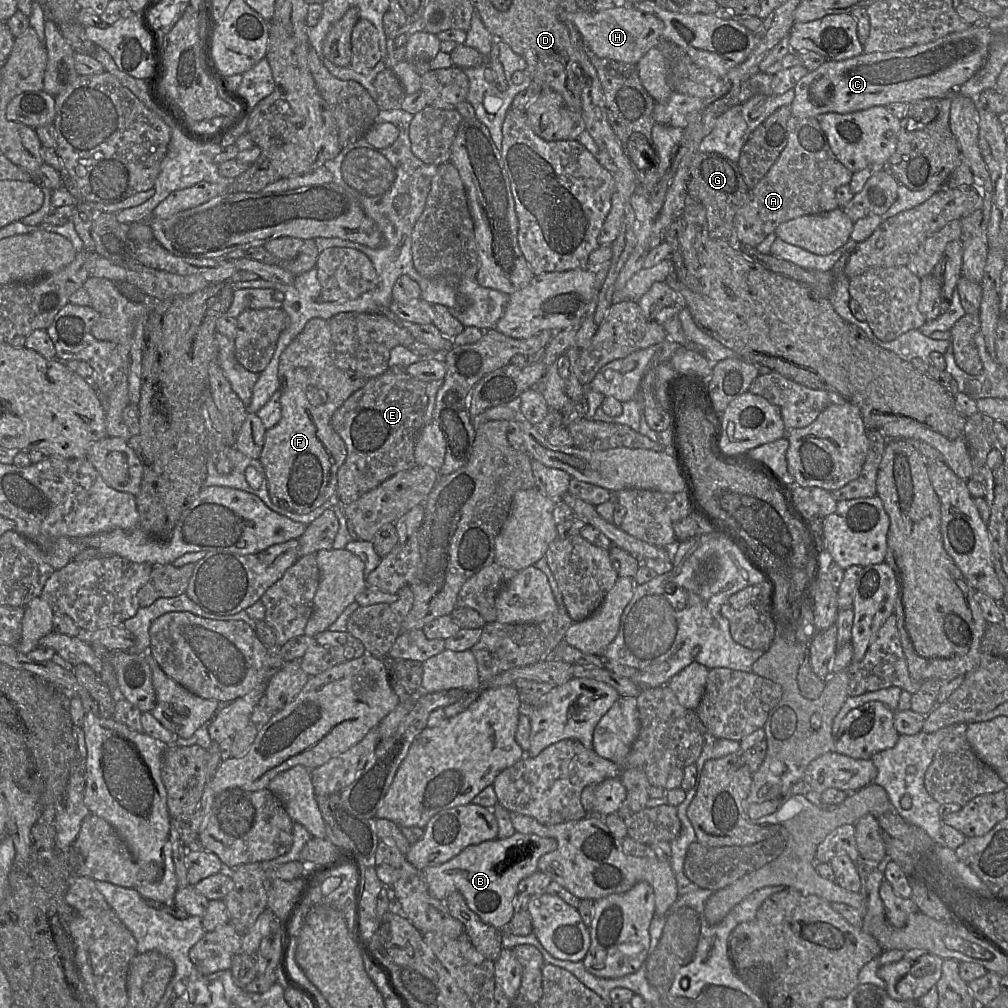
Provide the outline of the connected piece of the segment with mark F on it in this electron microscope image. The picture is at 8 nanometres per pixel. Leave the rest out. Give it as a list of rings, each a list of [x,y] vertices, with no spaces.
[[[322,318],[310,319],[306,323],[303,330],[291,341],[291,343],[282,352],[279,359],[278,378],[280,381],[281,391],[280,398],[281,418],[275,426],[268,430],[266,429],[264,445],[259,460],[265,470],[268,494],[272,502],[285,510],[295,512],[297,514],[305,514],[318,508],[319,506],[324,504],[329,498],[336,495],[337,472],[339,467],[343,464],[343,462],[346,459],[347,449],[344,441],[333,430],[331,425],[331,418],[335,411],[345,402],[345,400],[355,391],[362,388],[369,379],[365,378],[362,375],[358,375],[355,372],[342,370],[334,364],[331,358],[331,331],[329,327],[329,322],[328,320]]]

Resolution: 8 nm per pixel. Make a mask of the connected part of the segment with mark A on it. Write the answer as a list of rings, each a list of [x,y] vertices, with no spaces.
[[[791,116],[787,121],[788,141],[776,162],[764,177],[749,189],[748,197],[734,219],[735,235],[742,244],[756,247],[776,228],[788,220],[811,214],[823,214],[839,208],[836,199],[838,187],[850,184],[853,172],[846,168],[830,148],[827,136],[816,117]]]

